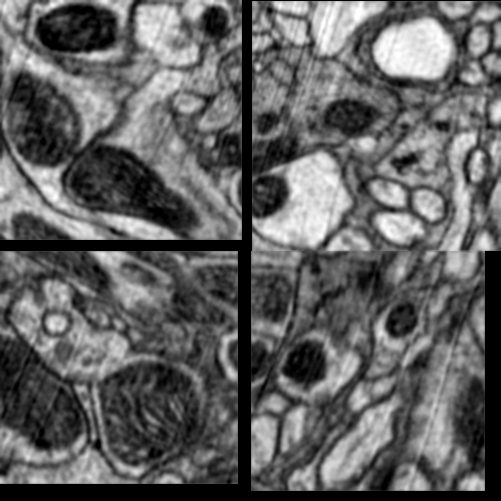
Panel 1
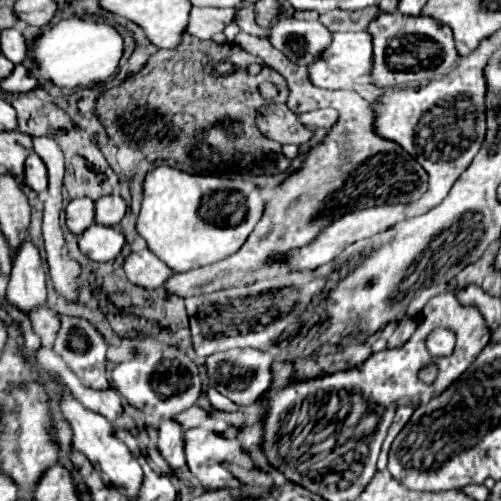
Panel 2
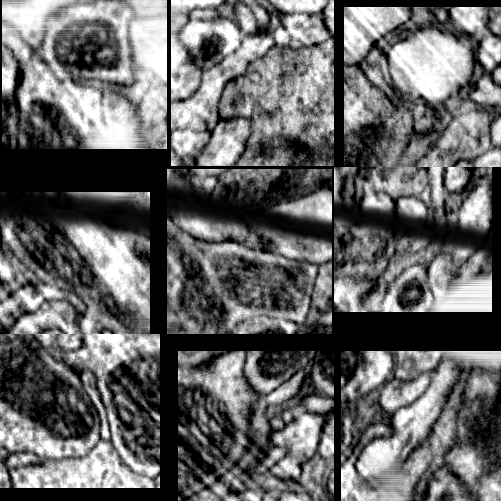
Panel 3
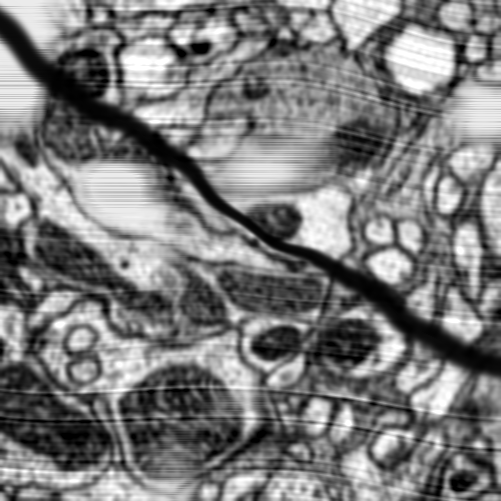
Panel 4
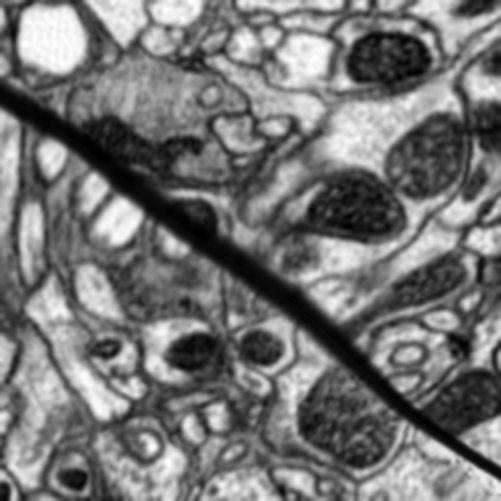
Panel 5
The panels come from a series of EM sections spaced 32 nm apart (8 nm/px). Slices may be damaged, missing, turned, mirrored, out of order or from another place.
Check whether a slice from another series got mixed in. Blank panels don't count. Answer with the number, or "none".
none

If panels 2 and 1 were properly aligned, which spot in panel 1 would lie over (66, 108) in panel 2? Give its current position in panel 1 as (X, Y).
(435, 103)

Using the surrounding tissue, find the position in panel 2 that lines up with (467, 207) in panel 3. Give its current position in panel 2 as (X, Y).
(23, 206)

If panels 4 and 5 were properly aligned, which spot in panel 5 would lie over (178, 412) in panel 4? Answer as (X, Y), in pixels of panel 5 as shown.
(357, 404)

